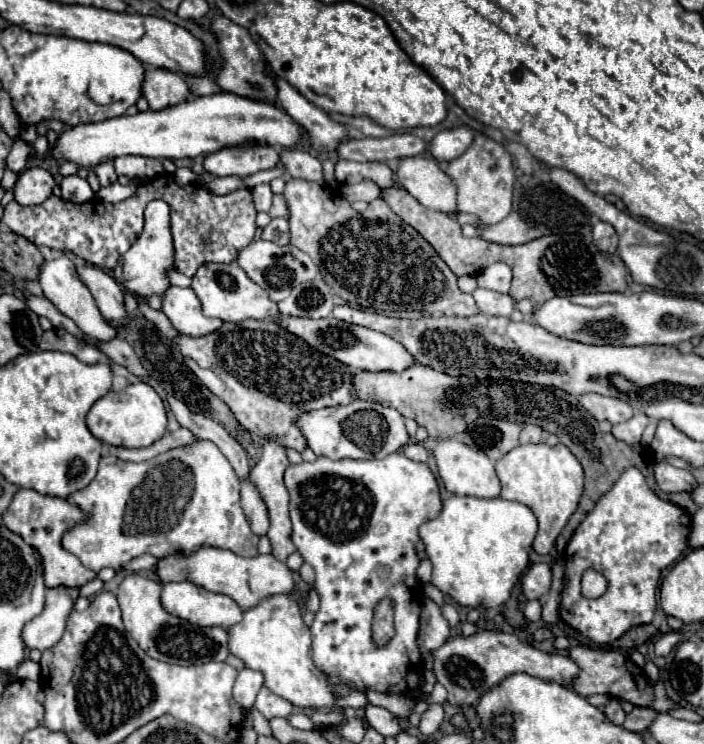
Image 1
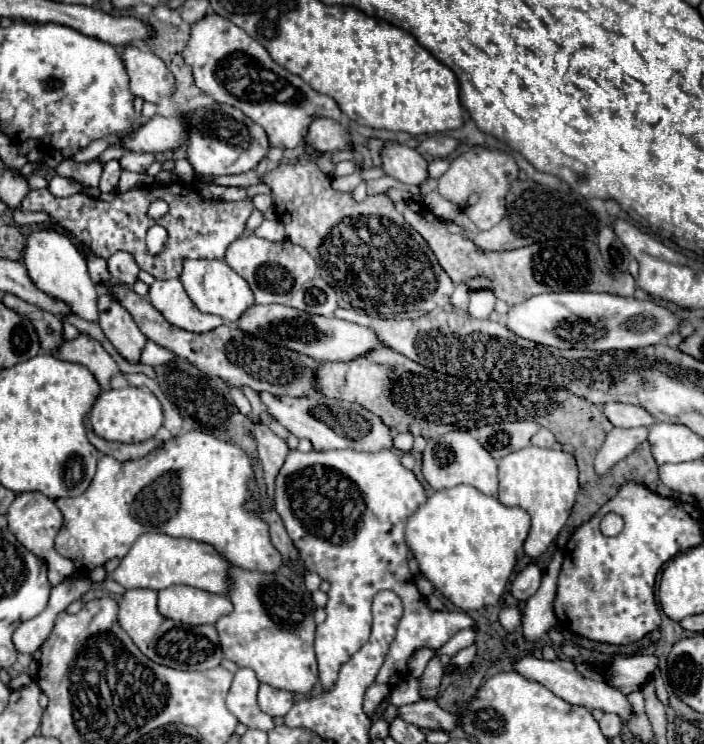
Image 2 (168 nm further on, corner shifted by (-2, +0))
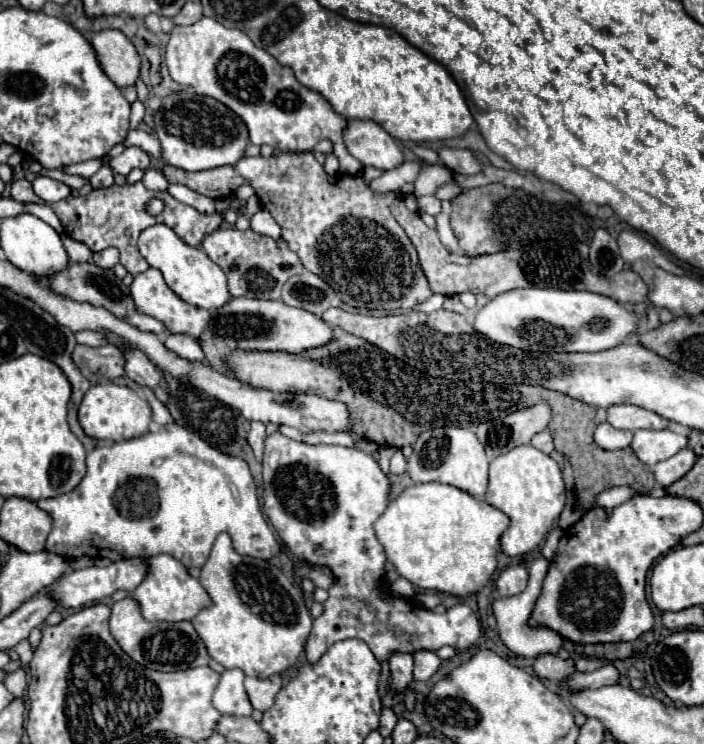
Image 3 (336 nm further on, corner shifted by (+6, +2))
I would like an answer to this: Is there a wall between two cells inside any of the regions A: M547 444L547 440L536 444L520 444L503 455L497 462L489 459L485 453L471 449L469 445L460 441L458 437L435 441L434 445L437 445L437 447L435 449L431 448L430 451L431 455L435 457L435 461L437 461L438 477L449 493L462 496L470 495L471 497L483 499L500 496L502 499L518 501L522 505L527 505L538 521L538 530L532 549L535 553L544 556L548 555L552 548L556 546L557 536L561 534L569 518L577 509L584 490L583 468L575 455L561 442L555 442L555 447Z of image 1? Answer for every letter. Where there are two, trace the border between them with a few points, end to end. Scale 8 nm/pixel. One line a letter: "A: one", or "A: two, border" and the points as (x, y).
A: two, border (496, 462), (494, 464), (494, 471), (500, 485), (500, 495)

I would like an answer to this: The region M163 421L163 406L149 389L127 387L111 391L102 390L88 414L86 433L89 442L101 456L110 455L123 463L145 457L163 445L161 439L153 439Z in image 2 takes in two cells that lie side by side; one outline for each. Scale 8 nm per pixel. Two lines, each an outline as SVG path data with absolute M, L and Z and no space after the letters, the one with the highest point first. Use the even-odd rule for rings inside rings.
M127 387L111 391L102 390L90 409L87 421L98 437L107 441L135 444L153 439L157 435L159 427L163 425L164 412L161 402L152 391L141 387Z
M88 421L86 422L86 433L89 442L93 444L94 449L100 452L101 456L110 455L110 457L114 457L121 463L145 457L146 454L163 445L161 439L149 439L145 442L135 444L107 441L107 439L98 437L93 432L93 428Z

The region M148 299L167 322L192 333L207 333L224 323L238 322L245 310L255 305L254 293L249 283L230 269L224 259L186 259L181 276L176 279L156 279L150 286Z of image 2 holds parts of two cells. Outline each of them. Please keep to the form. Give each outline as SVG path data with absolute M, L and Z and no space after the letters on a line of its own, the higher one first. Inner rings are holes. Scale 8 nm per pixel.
M186 259L178 279L199 311L221 317L225 323L238 322L245 310L255 305L254 293L249 283L230 269L224 259Z
M178 278L156 279L148 299L167 322L185 331L207 333L225 323L221 317L199 311Z

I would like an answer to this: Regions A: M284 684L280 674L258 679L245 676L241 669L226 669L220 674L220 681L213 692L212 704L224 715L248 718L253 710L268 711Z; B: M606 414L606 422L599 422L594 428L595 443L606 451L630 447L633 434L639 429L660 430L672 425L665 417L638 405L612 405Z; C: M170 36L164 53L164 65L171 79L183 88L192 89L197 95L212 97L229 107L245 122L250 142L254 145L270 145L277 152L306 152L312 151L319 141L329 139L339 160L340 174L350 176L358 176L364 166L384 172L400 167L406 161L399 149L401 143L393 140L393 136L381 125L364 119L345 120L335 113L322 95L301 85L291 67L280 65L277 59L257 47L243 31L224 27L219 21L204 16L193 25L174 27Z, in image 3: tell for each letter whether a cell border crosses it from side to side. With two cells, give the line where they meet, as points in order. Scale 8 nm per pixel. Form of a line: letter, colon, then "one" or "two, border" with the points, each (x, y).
A: two, border (245, 676), (243, 679), (244, 689), (250, 705), (254, 709)
B: two, border (606, 422), (617, 428), (633, 432)
C: two, border (346, 120), (345, 126), (342, 129), (344, 147), (364, 165)

